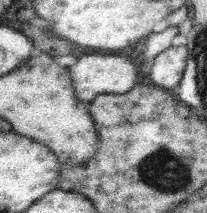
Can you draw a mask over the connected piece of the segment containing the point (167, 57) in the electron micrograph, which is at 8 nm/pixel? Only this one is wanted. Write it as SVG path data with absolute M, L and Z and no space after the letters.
M178 45L170 46L160 53L157 53L152 59L152 67L150 67L150 81L154 85L160 87L172 88L179 85L180 79L183 77L184 65L188 58L186 47Z

